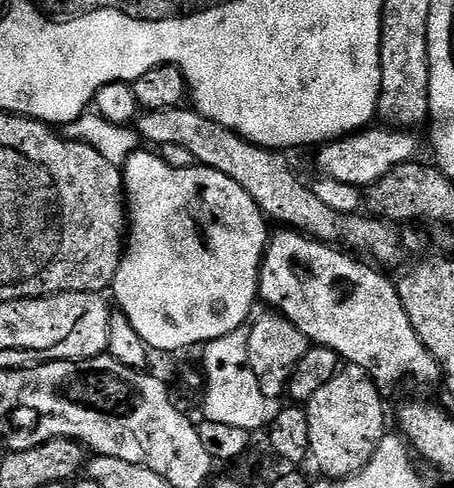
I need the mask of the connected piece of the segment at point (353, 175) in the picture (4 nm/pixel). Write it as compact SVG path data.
M364 128L335 139L318 147L319 155L315 162L319 165L318 173L324 178L341 180L343 184L353 184L360 188L373 185L383 178L385 172L397 168L406 162L414 162L419 155L419 134L410 130L394 128Z

